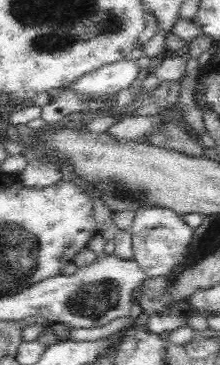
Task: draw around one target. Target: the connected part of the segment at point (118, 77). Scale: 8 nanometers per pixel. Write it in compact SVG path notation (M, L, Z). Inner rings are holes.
M121 58L97 68L94 72L88 72L78 83L68 88L88 95L88 99L102 99L135 85L144 74L136 60Z

